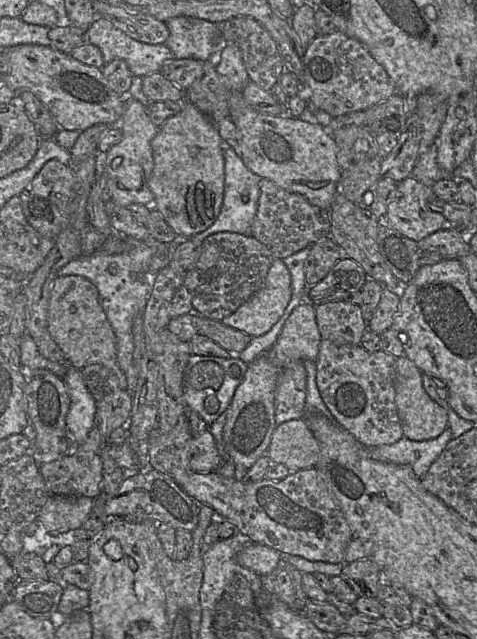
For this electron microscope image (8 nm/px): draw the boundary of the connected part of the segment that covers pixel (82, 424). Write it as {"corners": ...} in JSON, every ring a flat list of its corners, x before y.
{"corners":[[67,367,62,379,70,398,66,426,80,445,85,442,89,431,95,425,95,400,85,385,79,369]]}

